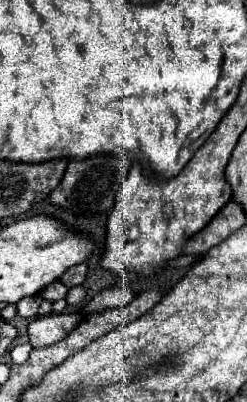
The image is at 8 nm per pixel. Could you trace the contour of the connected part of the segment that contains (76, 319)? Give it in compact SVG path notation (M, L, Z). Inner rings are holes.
M48 315L48 317L38 317L28 325L28 335L32 347L48 347L58 341L62 341L78 323L82 321L80 315Z

